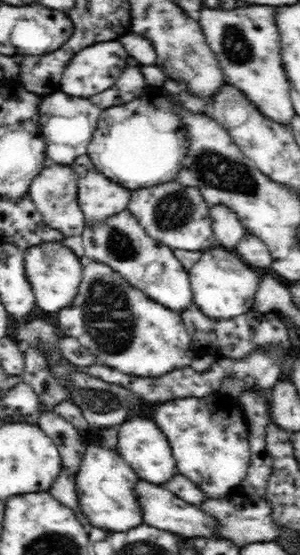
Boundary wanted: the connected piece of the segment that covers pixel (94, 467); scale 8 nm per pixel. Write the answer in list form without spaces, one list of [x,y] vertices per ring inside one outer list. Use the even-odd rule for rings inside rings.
[[[89,444],[75,481],[79,506],[81,512],[89,518],[89,525],[112,532],[124,532],[143,524],[139,494],[136,491],[139,481],[140,477],[115,448]]]

